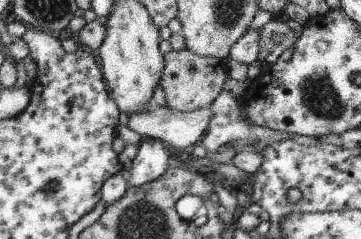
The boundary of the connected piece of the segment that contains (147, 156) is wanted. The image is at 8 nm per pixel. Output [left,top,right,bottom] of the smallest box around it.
[125,139,171,187]

